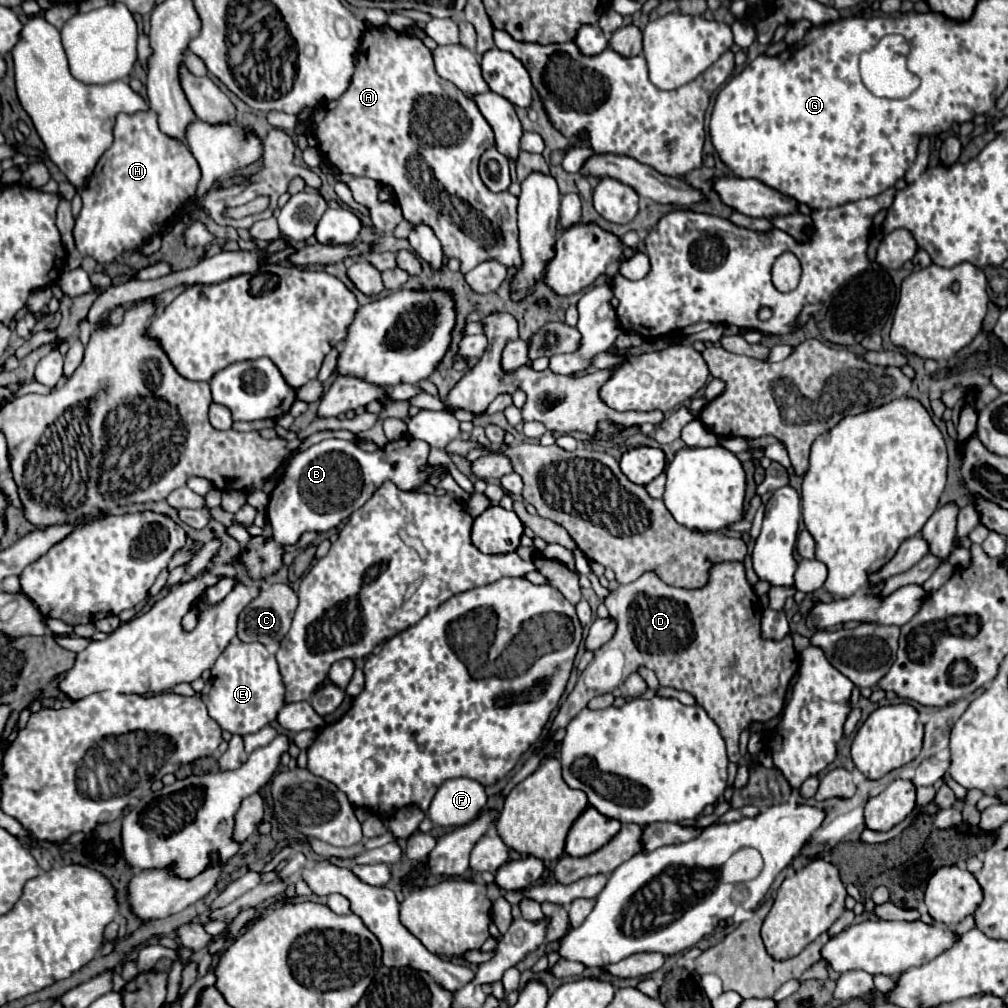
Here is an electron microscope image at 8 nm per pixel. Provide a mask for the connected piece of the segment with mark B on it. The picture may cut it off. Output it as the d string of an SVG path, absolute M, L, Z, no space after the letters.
M404 436L396 442L388 442L376 452L364 452L350 440L322 440L308 450L294 456L288 470L276 484L268 502L268 522L274 538L292 546L302 532L316 530L328 532L342 520L364 506L364 502L386 482L394 482L400 490L418 490L430 478L424 470L428 464L430 446L412 436Z

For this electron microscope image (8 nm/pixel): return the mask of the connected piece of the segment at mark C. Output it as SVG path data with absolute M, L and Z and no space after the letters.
M286 584L262 586L260 596L256 600L252 600L238 618L238 638L242 642L260 642L264 646L280 642L286 636L286 632L290 630L296 606L298 606L298 596L290 586L286 586Z

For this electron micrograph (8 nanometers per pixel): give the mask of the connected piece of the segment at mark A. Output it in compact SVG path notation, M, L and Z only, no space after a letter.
M368 28L366 34L364 34L364 38L362 38L362 44L360 44L356 72L354 72L354 76L350 80L348 90L338 100L328 102L328 104L320 106L314 112L312 128L314 128L314 134L316 134L318 142L320 142L320 152L328 158L328 162L332 166L336 166L340 172L346 172L346 174L352 174L352 176L366 176L366 178L376 180L378 184L390 186L392 192L394 192L394 196L396 196L396 202L402 208L404 218L412 226L414 224L426 224L426 226L430 226L434 230L434 234L438 236L440 244L442 244L444 256L460 260L460 272L462 274L468 274L478 264L490 262L490 260L496 260L496 262L500 262L506 268L516 268L518 270L518 264L522 264L522 254L520 254L520 248L518 248L518 224L516 224L518 198L512 196L510 192L498 192L498 194L490 192L482 184L480 174L478 174L478 160L480 160L480 156L482 156L484 150L488 150L490 146L494 146L494 132L490 132L490 124L486 124L486 120L480 114L480 110L474 104L474 100L470 96L466 96L464 92L458 92L458 88L454 88L454 84L450 84L448 80L442 80L434 72L432 52L422 44L422 40L412 38L412 36L406 36L406 34L400 34L400 32L392 30L392 28Z

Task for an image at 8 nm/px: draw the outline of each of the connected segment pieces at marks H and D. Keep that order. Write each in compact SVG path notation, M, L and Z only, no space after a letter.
M152 108L136 114L118 114L114 126L114 144L102 154L102 158L94 168L92 178L80 192L84 206L74 226L74 240L78 252L82 256L96 258L98 264L108 264L116 260L122 252L136 250L150 236L150 226L152 234L160 232L164 222L196 194L198 180L200 180L200 166L190 154L188 146L182 140L166 136L158 128L158 116L154 116Z
M744 562L712 564L710 580L696 590L668 586L658 578L656 572L644 572L638 580L612 590L604 598L604 604L608 612L618 620L618 630L602 650L620 648L624 652L626 656L624 676L636 672L640 666L646 666L656 672L660 686L672 686L676 690L690 692L696 698L696 704L702 706L708 712L708 716L718 724L720 734L726 742L728 760L738 762L740 732L746 730L752 722L756 720L768 722L780 712L788 682L800 666L800 656L794 652L790 636L780 642L762 636L760 632L762 604L754 588L748 586Z

